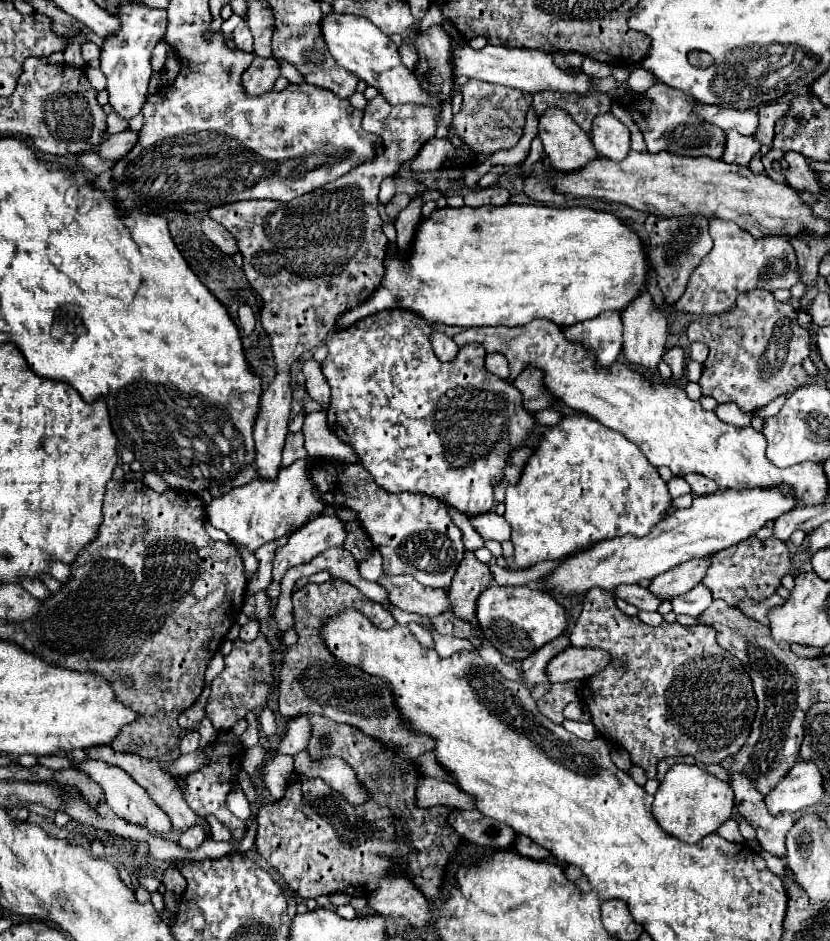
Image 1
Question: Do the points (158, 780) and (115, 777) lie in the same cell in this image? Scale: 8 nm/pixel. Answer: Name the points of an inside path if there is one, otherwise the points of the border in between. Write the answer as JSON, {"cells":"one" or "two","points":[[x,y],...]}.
{"cells":"two","points":[[86,751],[88,757],[118,766],[125,770],[125,772],[128,772],[149,793],[149,796],[157,803],[157,806],[167,813],[175,833]]}

